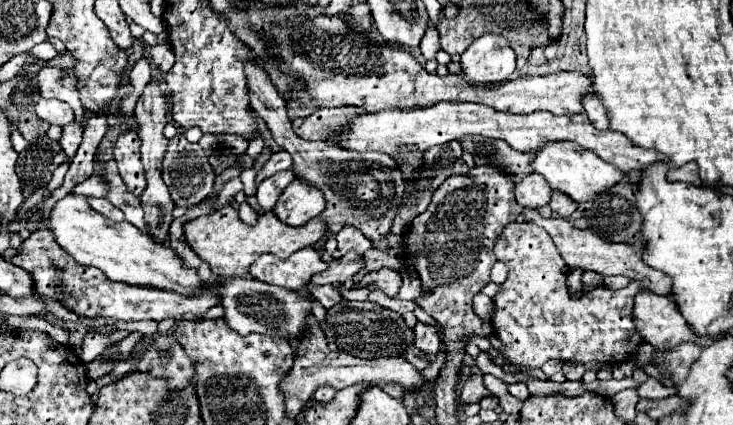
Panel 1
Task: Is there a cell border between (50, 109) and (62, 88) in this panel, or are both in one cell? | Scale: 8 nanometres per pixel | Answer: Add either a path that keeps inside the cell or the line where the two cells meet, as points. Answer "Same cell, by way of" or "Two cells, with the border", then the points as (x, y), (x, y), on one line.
Two cells, with the border (41, 97), (45, 99), (58, 99), (67, 102), (74, 111), (75, 120)

